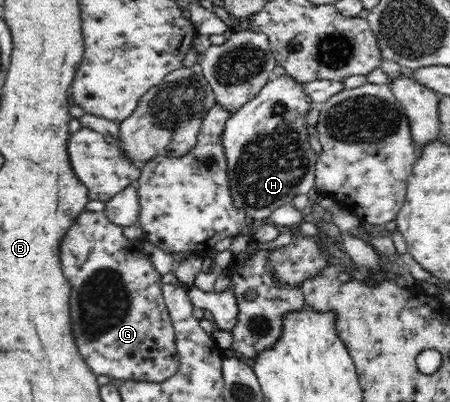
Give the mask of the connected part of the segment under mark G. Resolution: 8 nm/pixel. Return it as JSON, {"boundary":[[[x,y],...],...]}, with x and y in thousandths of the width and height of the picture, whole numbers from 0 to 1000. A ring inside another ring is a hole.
{"boundary":[[[184,522],[131,600],[140,679],[158,711],[158,831],[171,871],[202,923],[256,943],[360,950],[398,918],[387,813],[362,731],[358,684],[273,582],[273,562],[251,555],[231,525]]]}

